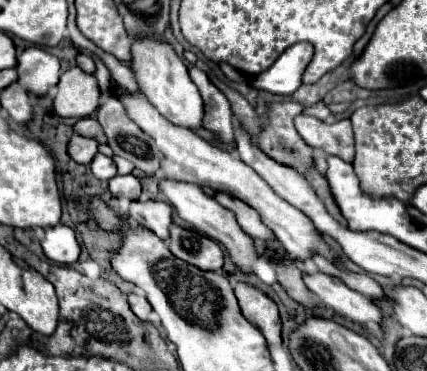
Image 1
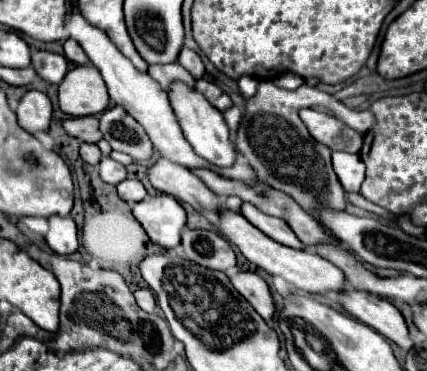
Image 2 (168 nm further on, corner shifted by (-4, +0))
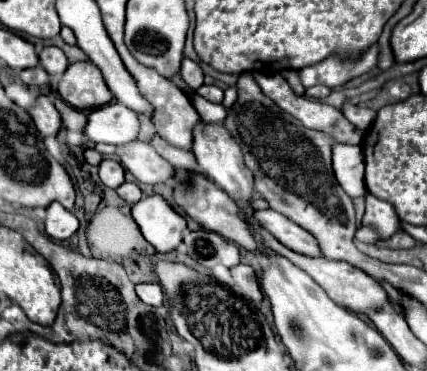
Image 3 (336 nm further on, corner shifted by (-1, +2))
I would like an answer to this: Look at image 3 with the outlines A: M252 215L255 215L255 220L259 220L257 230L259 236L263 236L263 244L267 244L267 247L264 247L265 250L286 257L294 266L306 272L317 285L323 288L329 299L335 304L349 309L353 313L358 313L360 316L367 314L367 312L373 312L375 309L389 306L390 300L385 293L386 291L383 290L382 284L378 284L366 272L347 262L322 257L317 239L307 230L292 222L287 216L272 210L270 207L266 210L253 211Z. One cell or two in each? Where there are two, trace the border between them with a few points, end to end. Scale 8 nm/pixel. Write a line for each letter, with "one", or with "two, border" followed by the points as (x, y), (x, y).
A: two, border (259, 228), (266, 229), (288, 248), (299, 253), (321, 257)

